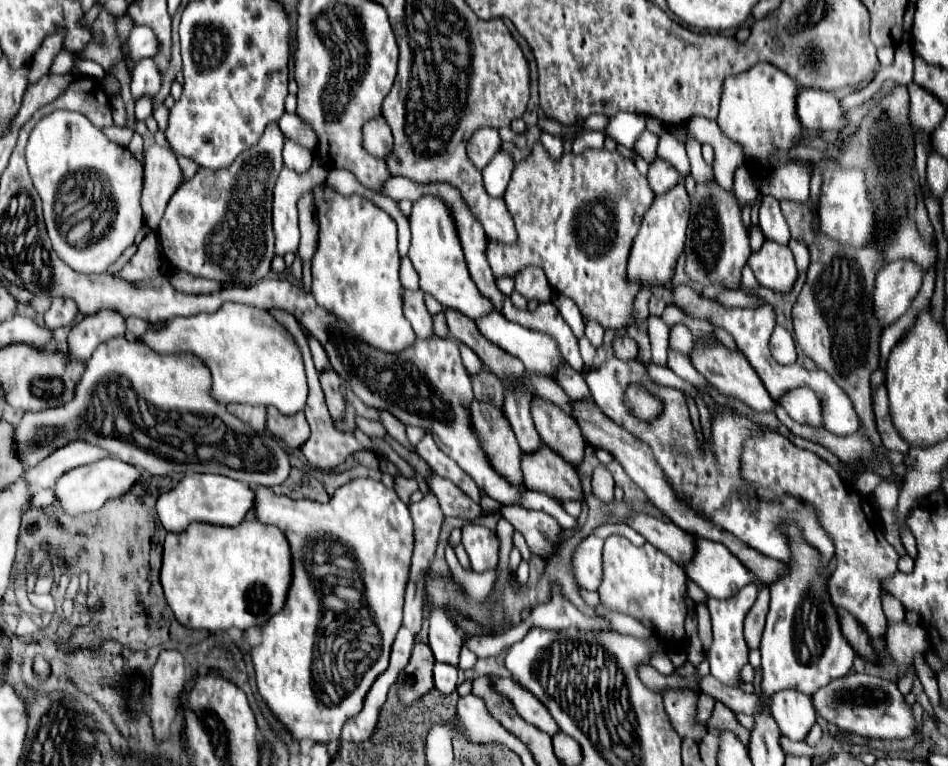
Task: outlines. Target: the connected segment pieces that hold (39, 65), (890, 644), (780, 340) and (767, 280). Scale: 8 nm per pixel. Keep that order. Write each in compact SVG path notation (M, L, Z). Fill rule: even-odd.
M57 31L53 37L49 37L49 41L45 41L45 45L41 45L41 49L37 51L37 57L33 59L33 67L27 73L27 87L37 83L43 75L47 75L49 65L53 61L53 57L59 53L61 49L61 31Z
M889 623L885 641L889 655L899 665L909 665L915 653L925 653L925 649L929 647L925 629L921 625L909 627L907 623L897 623L897 625Z
M775 327L769 339L769 351L771 357L779 363L779 365L791 365L797 361L797 353L795 353L795 343L793 337L787 329L783 327Z
M765 239L761 251L749 257L749 267L759 285L775 293L789 293L797 281L797 267L791 249L769 239Z

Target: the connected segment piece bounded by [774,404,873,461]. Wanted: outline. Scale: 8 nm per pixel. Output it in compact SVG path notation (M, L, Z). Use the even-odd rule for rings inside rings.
M779 404L776 406L774 413L778 420L794 435L819 442L842 461L860 460L861 457L873 452L873 446L863 433L858 432L851 436L838 437L832 435L825 428L800 425L793 421Z

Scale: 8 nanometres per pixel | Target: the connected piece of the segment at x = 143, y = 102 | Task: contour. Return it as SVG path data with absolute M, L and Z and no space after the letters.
M141 97L137 103L135 103L135 115L139 121L145 121L153 111L153 99L149 97Z

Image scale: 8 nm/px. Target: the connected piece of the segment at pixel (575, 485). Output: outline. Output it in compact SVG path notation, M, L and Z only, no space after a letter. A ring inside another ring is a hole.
M547 445L541 447L537 457L523 457L521 467L525 483L533 491L543 491L557 501L583 501L577 471L567 461L561 461Z

